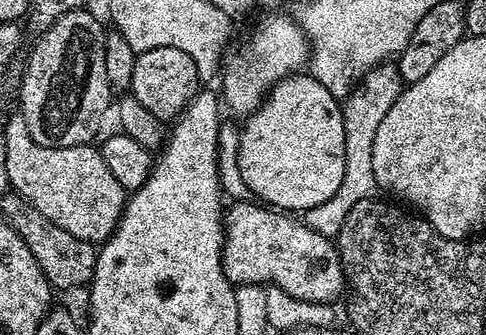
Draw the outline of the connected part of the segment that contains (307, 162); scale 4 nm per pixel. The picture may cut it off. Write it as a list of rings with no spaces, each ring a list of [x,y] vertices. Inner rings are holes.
[[[294,74],[283,78],[272,88],[261,105],[244,121],[240,129],[238,162],[239,171],[248,191],[258,201],[284,210],[289,214],[304,214],[311,206],[327,202],[339,182],[343,182],[343,162],[345,161],[345,131],[343,114],[338,97],[319,83],[312,74]]]

